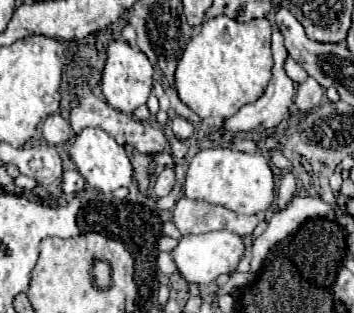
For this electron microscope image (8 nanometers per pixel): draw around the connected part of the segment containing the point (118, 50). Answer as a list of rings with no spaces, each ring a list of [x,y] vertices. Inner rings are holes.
[[[113,41],[107,49],[107,63],[103,71],[103,95],[111,107],[115,107],[121,113],[131,115],[137,107],[145,105],[151,91],[153,91],[153,65],[149,63],[147,55],[139,49],[133,49],[125,41]]]

